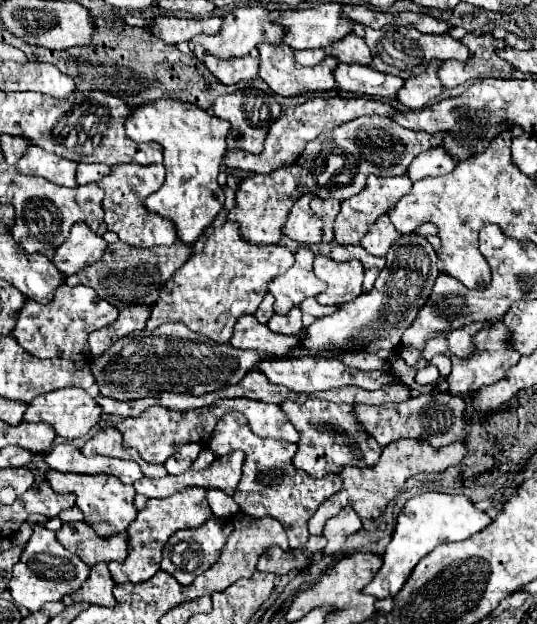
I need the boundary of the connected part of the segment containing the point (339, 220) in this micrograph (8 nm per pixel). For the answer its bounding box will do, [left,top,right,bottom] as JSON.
[334,175,412,245]

